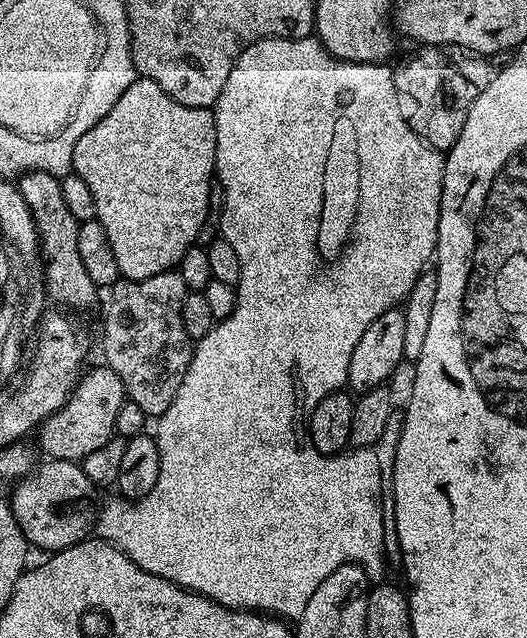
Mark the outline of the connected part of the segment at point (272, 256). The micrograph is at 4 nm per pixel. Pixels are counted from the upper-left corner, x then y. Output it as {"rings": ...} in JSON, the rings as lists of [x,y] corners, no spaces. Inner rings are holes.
{"rings":[[[315,36],[306,38],[263,38],[254,44],[250,44],[250,48],[246,48],[240,53],[234,68],[230,68],[230,76],[226,76],[226,84],[222,84],[222,92],[218,96],[214,107],[216,116],[216,172],[214,178],[222,188],[222,196],[224,197],[224,211],[220,217],[220,234],[230,244],[230,248],[234,248],[234,252],[238,252],[238,264],[240,265],[240,282],[234,287],[236,303],[230,312],[230,316],[219,319],[215,323],[216,327],[213,330],[206,331],[201,336],[200,342],[198,338],[198,341],[193,345],[192,359],[186,368],[186,376],[182,376],[178,396],[174,396],[174,404],[170,404],[170,408],[166,408],[166,412],[161,414],[155,423],[155,426],[157,426],[156,430],[154,429],[154,437],[158,444],[160,463],[158,464],[158,481],[154,484],[154,488],[150,488],[150,492],[146,496],[135,500],[115,496],[116,498],[110,499],[105,506],[103,503],[96,515],[94,530],[103,541],[108,542],[114,548],[118,548],[131,562],[138,564],[138,568],[142,568],[162,580],[170,580],[184,590],[192,590],[195,594],[206,596],[218,604],[222,604],[227,610],[255,610],[281,620],[298,620],[302,616],[302,612],[306,612],[306,604],[310,604],[310,596],[314,596],[318,584],[322,584],[322,580],[326,580],[326,576],[330,576],[330,572],[334,572],[340,566],[346,565],[347,562],[354,562],[357,566],[363,568],[369,583],[379,584],[385,581],[386,578],[386,574],[384,574],[386,559],[383,546],[382,473],[375,452],[372,448],[349,448],[331,456],[318,452],[318,448],[314,448],[314,444],[310,440],[308,421],[314,412],[314,408],[318,408],[318,400],[330,396],[347,383],[348,373],[350,372],[350,356],[354,356],[354,348],[358,345],[358,340],[362,340],[362,332],[366,332],[366,328],[370,328],[370,324],[374,324],[374,320],[378,320],[378,316],[382,316],[397,304],[405,301],[415,281],[418,280],[429,263],[433,261],[436,252],[440,201],[442,200],[442,188],[444,187],[445,155],[439,150],[432,149],[428,143],[419,138],[407,126],[406,120],[403,119],[402,112],[399,110],[400,96],[395,90],[392,75],[393,67],[388,64],[379,62],[343,62],[341,58],[333,56],[321,44],[319,38]]]}

